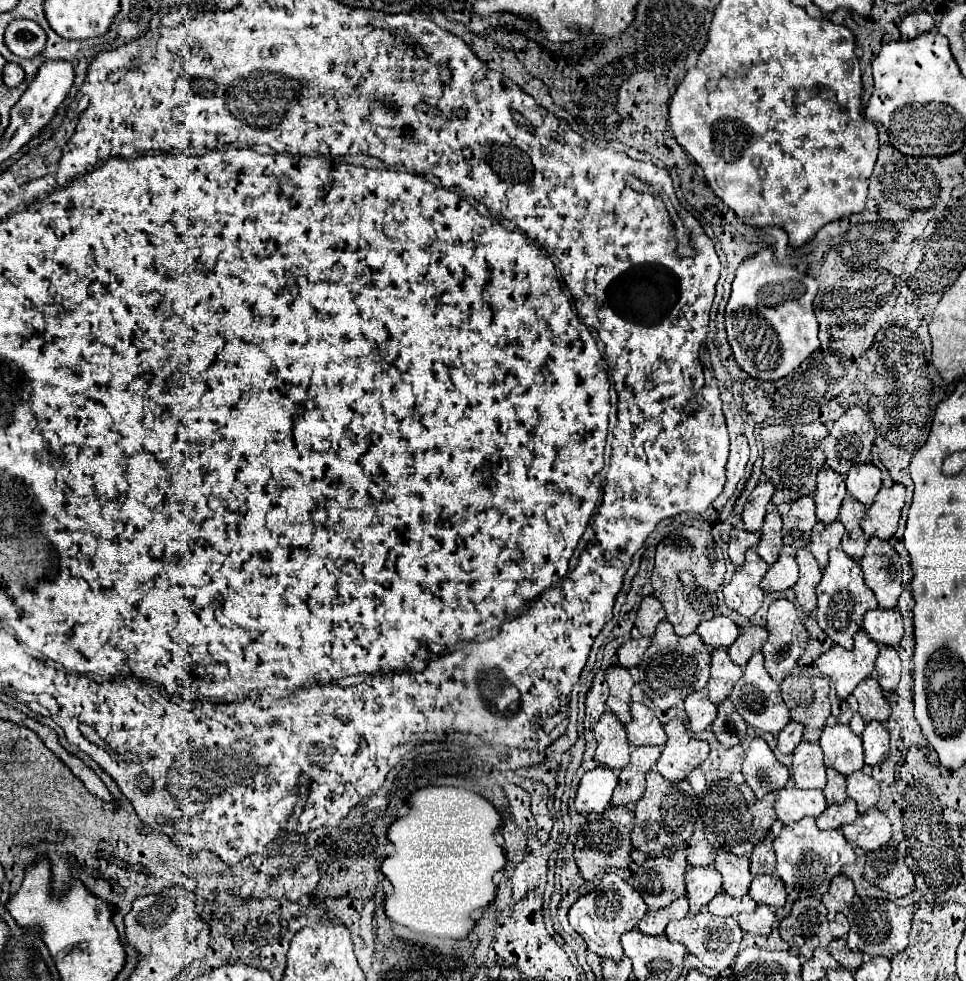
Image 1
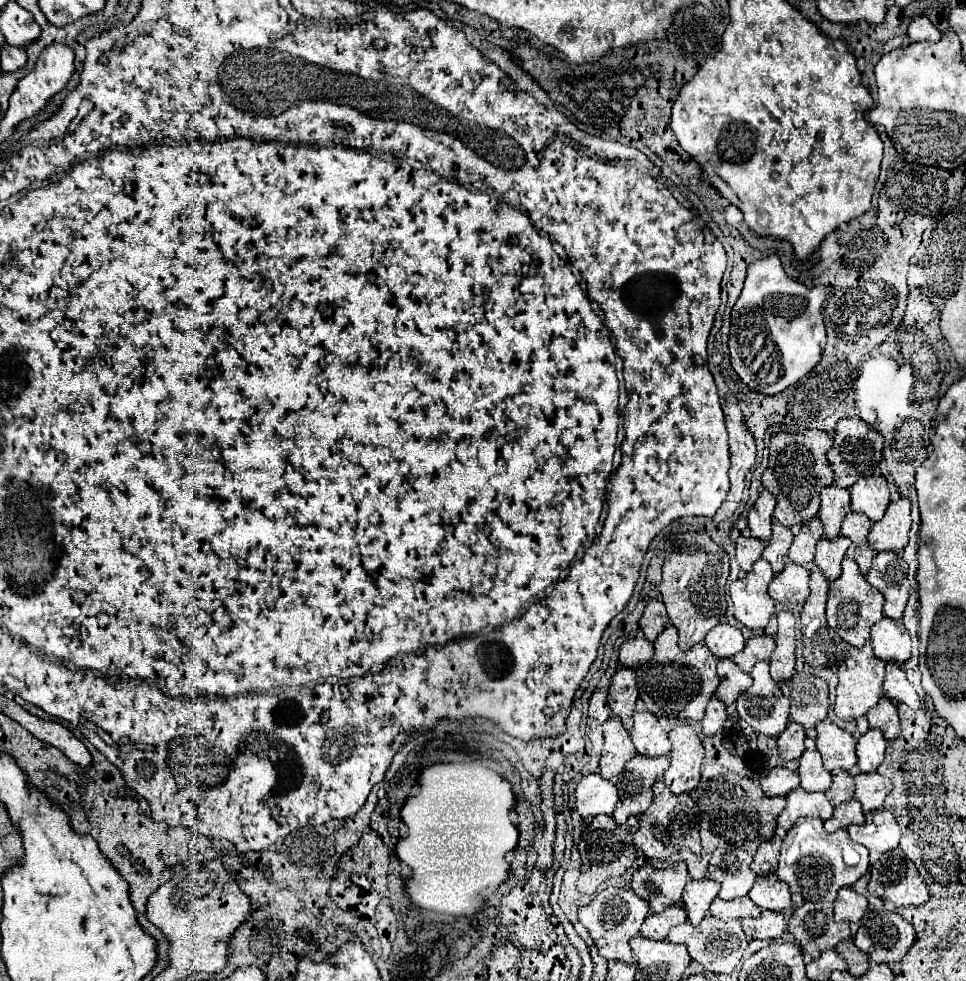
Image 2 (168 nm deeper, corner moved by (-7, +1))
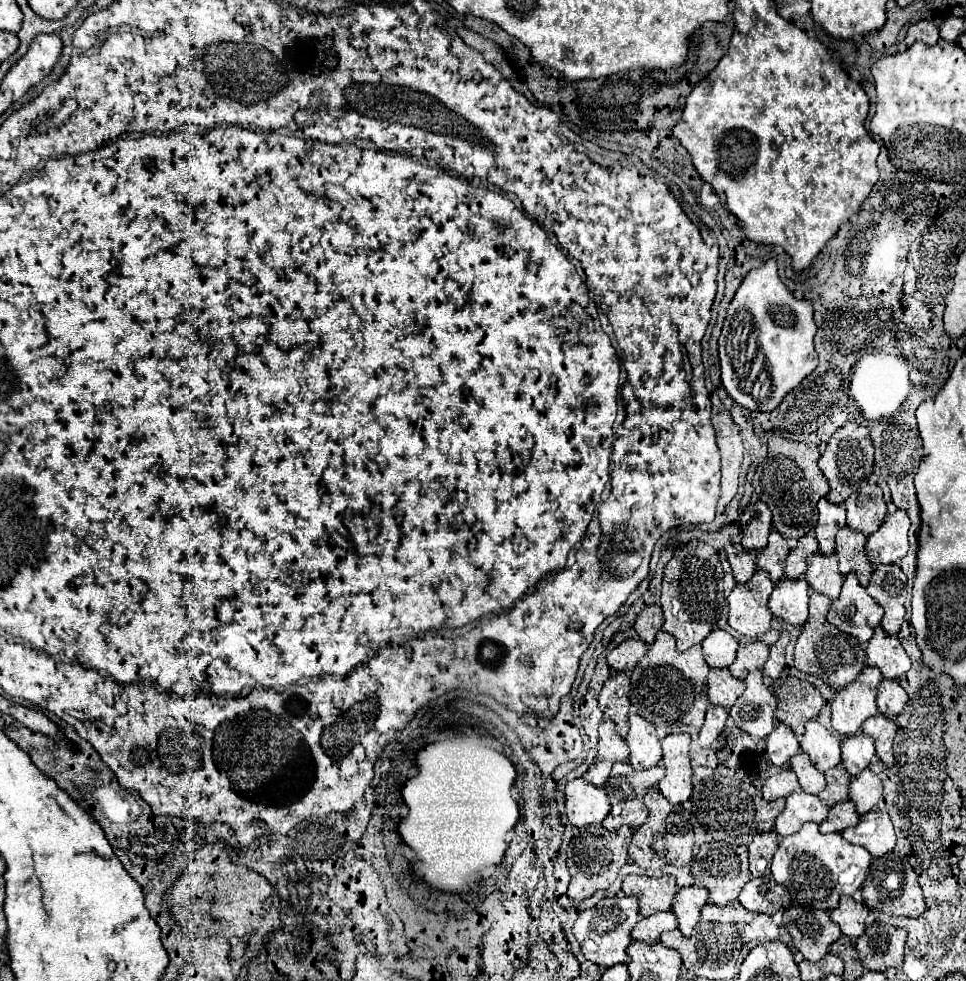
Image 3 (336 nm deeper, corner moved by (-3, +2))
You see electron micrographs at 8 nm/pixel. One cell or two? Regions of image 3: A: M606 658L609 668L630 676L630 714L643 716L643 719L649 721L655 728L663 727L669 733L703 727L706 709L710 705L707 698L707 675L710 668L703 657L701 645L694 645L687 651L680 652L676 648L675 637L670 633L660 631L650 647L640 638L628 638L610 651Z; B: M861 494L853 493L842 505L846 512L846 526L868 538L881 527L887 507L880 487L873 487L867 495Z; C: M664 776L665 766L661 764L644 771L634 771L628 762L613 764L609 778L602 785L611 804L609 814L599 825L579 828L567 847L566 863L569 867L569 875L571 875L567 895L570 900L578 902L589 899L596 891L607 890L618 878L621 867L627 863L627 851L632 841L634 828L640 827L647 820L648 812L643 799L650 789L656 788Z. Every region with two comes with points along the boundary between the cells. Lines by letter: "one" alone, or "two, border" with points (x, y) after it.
A: two, border (649, 647), (638, 661), (628, 674)
B: one
C: two, border (599, 824), (608, 829), (614, 829), (622, 824), (633, 828)

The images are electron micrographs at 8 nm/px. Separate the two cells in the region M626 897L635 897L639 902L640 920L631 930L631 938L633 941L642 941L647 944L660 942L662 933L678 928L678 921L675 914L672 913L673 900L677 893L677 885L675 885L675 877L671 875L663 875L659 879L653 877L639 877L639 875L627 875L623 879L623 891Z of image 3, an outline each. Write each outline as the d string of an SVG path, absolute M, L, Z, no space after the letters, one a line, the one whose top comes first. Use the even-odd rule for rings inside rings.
M627 875L623 879L623 891L626 897L635 897L639 902L639 913L642 918L657 912L672 911L673 900L677 893L675 877L663 875L659 879Z
M672 911L657 912L649 917L641 917L631 930L631 938L633 941L654 944L660 942L662 933L675 928L678 928L678 921Z

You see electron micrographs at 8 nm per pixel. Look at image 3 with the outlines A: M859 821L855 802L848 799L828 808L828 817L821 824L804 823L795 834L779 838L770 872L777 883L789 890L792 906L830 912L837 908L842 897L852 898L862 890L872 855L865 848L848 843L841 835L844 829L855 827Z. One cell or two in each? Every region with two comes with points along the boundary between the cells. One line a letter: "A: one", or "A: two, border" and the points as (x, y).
A: two, border (819, 824), (818, 829), (823, 833), (840, 832)

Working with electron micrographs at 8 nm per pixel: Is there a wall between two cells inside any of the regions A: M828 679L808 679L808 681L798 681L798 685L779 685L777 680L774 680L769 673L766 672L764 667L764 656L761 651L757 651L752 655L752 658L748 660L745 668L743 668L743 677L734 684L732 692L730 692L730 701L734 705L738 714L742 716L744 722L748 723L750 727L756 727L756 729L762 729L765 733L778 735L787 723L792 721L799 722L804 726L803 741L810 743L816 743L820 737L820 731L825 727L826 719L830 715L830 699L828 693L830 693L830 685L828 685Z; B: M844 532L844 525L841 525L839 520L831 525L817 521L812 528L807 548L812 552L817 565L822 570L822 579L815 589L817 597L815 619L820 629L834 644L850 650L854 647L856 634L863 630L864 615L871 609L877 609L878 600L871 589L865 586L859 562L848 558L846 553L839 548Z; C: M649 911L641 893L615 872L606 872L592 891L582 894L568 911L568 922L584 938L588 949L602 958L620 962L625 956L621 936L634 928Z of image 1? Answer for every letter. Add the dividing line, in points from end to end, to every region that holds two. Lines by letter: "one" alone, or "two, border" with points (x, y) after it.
A: two, border (779, 685), (780, 695), (787, 706), (791, 719)
B: two, border (838, 548), (832, 548), (828, 552), (827, 564), (822, 570)
C: one

